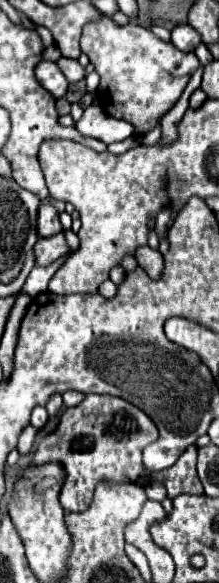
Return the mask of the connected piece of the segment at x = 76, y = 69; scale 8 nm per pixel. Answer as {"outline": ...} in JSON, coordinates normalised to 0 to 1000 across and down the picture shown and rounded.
{"outline":[[[274,96],[265,103],[256,103],[256,110],[265,110],[265,117],[283,120],[283,127],[311,134],[311,141],[356,141],[356,137],[374,137],[384,134],[384,117],[356,110],[356,103],[338,103],[338,99],[301,99],[301,96]]]}

